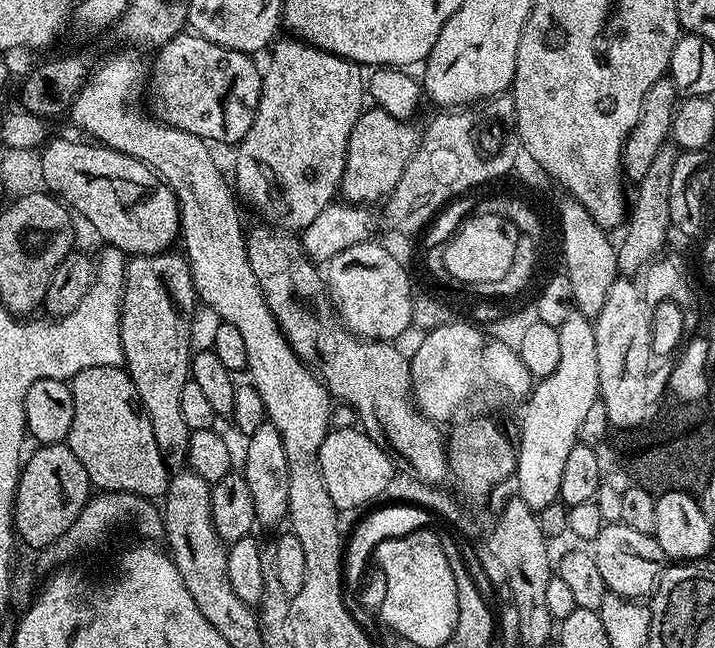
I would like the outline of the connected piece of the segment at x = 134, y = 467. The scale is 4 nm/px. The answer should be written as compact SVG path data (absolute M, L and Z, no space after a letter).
M114 365L92 366L73 377L70 387L74 398L74 422L70 422L66 443L74 458L82 462L82 470L86 470L89 485L100 492L131 492L145 498L163 497L170 479L170 471L164 465L166 456L154 438L154 426L144 413L144 406L127 370Z

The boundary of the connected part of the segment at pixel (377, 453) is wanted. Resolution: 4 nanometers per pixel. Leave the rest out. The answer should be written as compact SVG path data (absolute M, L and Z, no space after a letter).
M356 426L332 428L318 450L316 461L322 474L322 482L326 482L326 490L330 490L330 502L334 502L341 513L378 499L392 484L393 457L389 449L377 440Z

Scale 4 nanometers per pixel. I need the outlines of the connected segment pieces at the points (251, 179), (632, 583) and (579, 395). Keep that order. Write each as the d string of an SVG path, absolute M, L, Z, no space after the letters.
M283 38L277 39L275 43L271 45L270 51L267 53L267 56L269 55L268 65L263 65L262 68L262 75L260 78L260 101L256 107L256 117L250 126L250 130L246 134L246 138L242 138L238 147L235 149L235 152L237 152L234 192L243 203L245 200L245 202L260 215L257 217L259 217L263 223L271 224L273 228L303 230L306 226L310 226L310 222L314 222L314 218L318 218L318 214L322 214L322 210L326 210L328 204L333 203L333 201L337 199L340 191L340 183L342 182L342 174L346 166L346 150L348 149L350 130L354 130L354 122L358 122L360 113L365 111L366 108L366 76L362 71L361 65L354 64L351 60L336 56L334 53L327 52L321 48L315 48L312 44L306 44L299 38L287 39L288 40L283 40Z
M622 523L604 524L603 531L598 534L596 540L591 541L590 551L593 558L598 562L598 570L606 582L609 592L629 598L644 598L655 589L657 580L666 567L666 557L662 546L658 546L655 536L641 534L630 526Z
M574 310L569 318L560 324L558 330L561 361L553 374L539 381L529 393L522 414L520 444L518 440L516 446L516 494L535 512L559 501L562 473L568 455L579 441L582 421L586 418L587 411L600 398L593 321Z

